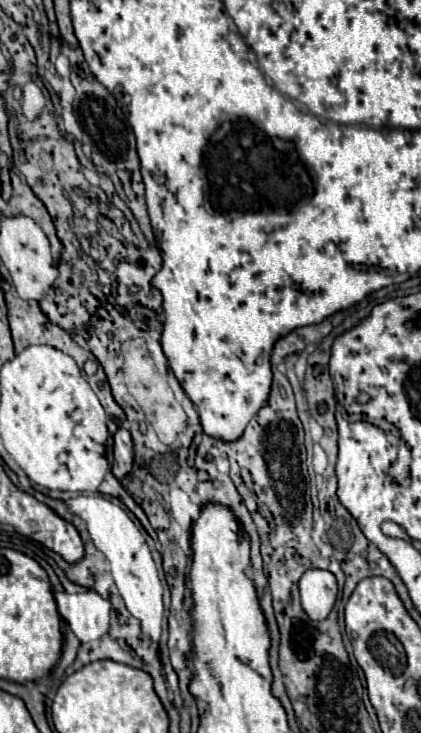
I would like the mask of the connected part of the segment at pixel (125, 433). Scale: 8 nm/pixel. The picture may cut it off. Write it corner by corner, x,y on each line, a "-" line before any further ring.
119,428
115,432
115,444
113,444
113,466
111,466
111,472
115,478
123,478
131,472
131,466
133,466
133,440
131,440
131,434
127,428

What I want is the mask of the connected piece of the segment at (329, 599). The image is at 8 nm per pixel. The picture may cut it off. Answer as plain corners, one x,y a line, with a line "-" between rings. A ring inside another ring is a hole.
309,568
299,580
301,606
311,620
325,620
337,600
337,580
329,570

